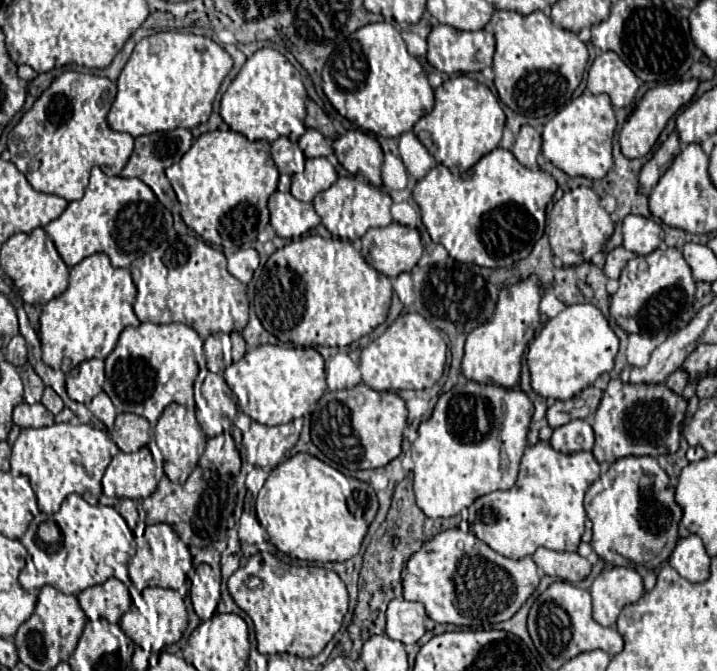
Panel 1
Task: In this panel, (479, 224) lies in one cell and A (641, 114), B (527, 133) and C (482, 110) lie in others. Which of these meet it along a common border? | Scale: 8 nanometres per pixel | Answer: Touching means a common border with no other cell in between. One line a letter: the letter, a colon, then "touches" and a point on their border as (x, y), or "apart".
A: apart
B: touches (520, 162)
C: touches (471, 167)

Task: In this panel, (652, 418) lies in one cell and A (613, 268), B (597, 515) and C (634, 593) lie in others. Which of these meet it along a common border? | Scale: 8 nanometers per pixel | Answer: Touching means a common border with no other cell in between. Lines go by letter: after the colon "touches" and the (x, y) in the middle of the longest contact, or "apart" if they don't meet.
A: apart
B: touches (632, 455)
C: apart

